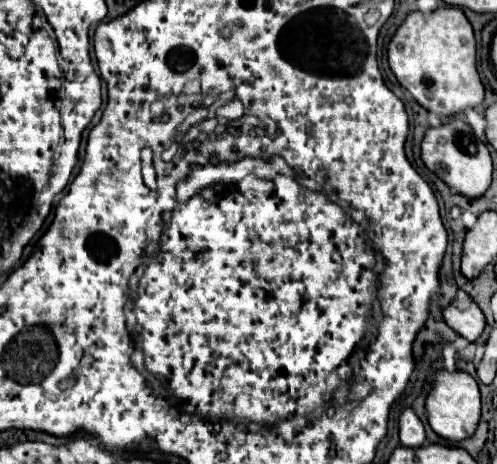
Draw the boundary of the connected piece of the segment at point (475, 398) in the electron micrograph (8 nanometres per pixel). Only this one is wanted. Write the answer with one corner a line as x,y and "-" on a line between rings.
441,372
437,374
435,386
427,396
425,402
427,408
427,420
429,426
433,428
433,432
449,442
461,442
469,436
473,436
473,432
479,426
481,420
481,394
479,394
479,386
475,382
475,378
471,378
465,372
457,372
457,374
449,374
449,372

